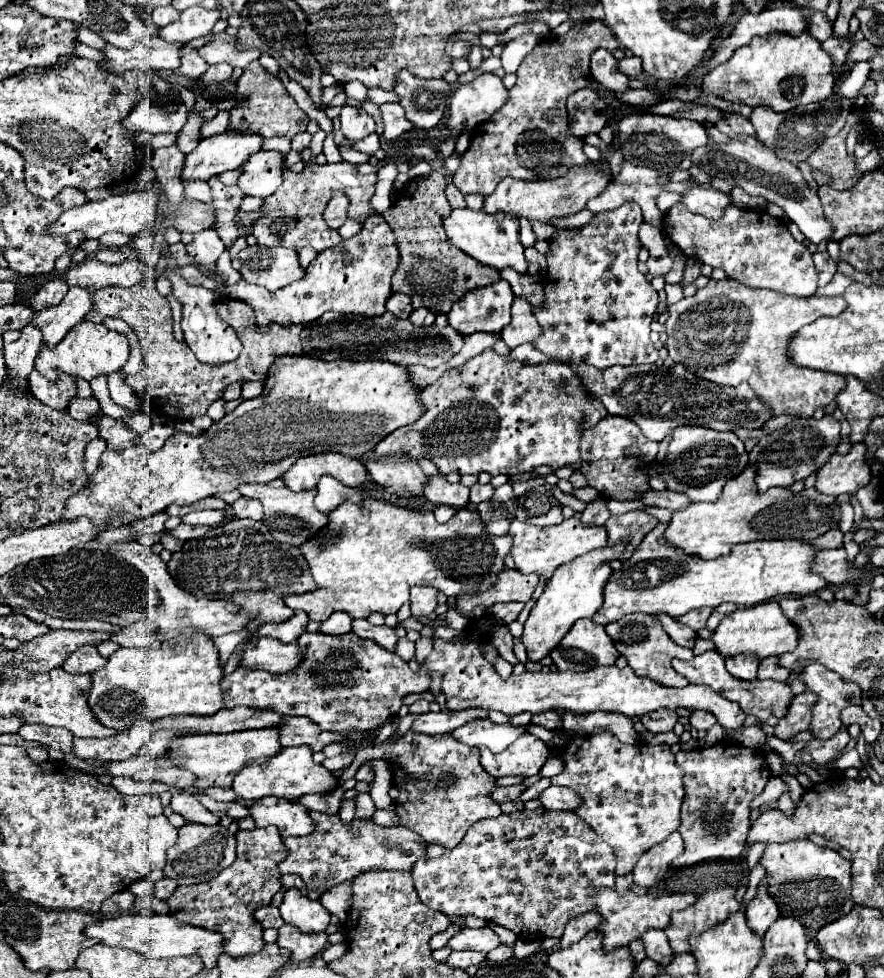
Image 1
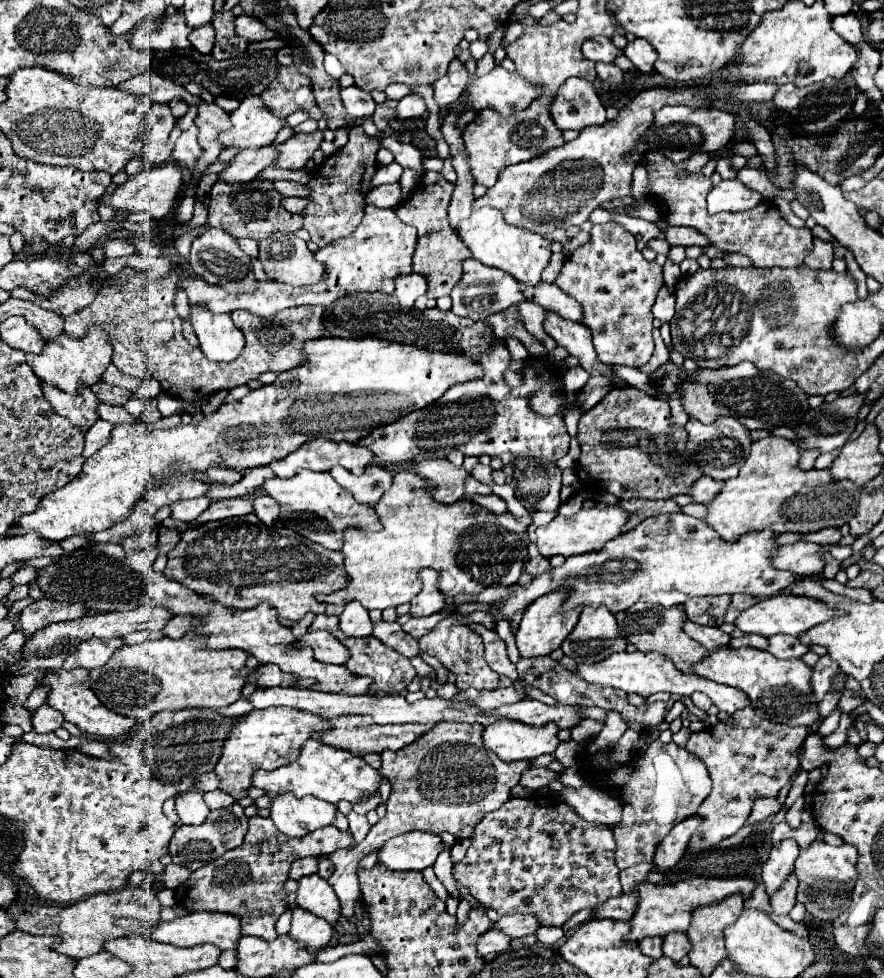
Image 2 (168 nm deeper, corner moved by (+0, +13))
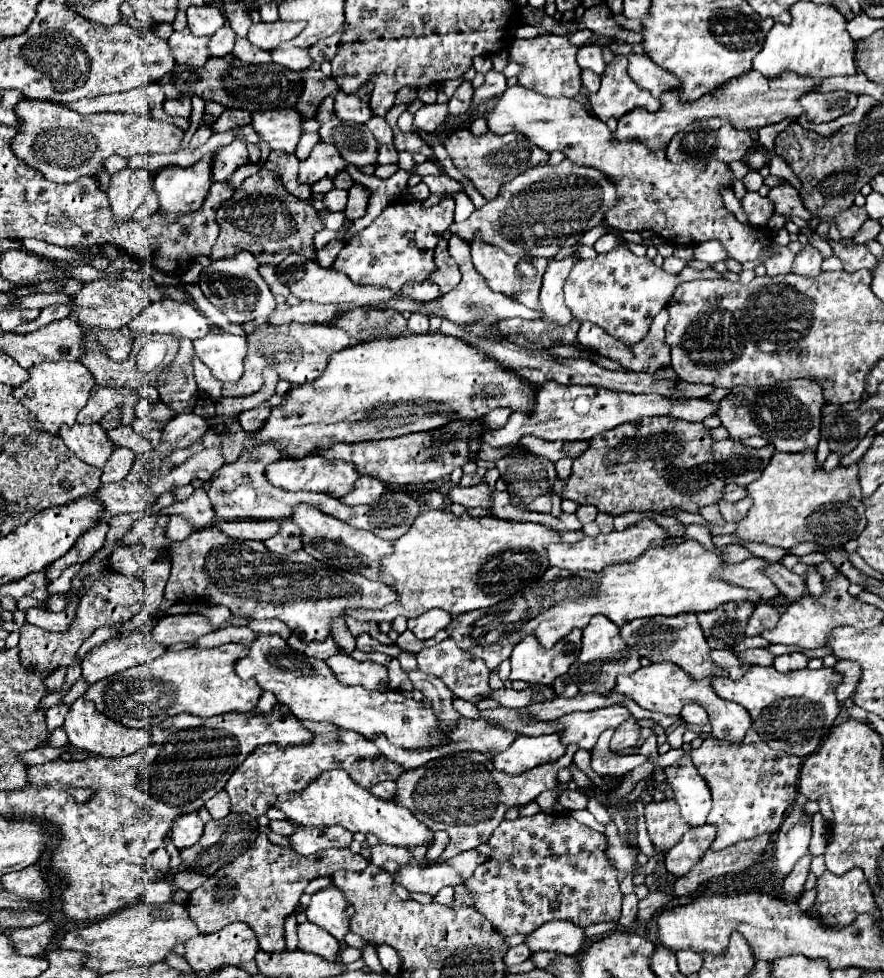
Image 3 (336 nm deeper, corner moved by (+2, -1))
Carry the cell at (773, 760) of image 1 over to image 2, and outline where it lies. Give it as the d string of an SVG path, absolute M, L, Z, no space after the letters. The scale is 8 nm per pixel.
M815 839L809 847L801 847L801 853L795 861L793 873L799 881L797 901L805 905L807 915L821 923L831 923L839 913L845 913L851 903L851 893L857 881L857 849L843 843L841 847L831 847L825 841Z

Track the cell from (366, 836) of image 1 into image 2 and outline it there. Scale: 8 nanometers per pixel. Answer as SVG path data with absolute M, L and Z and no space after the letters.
M411 831L411 833L403 833L401 837L393 837L383 847L379 847L377 859L389 869L423 871L425 867L431 867L435 863L441 851L443 851L443 843L439 835Z

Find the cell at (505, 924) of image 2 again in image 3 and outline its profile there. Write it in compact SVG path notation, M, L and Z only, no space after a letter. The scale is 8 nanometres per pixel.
M549 921L535 929L525 945L531 951L559 951L565 955L575 955L585 945L587 935L581 927L567 921Z

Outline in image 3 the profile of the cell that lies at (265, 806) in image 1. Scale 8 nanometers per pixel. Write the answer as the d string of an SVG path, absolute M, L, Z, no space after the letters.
M297 825L295 833L289 839L297 853L313 855L313 853L329 849L329 847L349 847L353 843L353 833L345 831L343 827L301 827L301 825Z

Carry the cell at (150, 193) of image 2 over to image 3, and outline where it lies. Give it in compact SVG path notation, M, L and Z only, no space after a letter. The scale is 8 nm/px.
M213 153L201 157L191 167L169 165L159 169L155 177L155 191L161 199L161 211L167 217L173 219L193 213L205 203L213 183L209 179L209 167L213 167Z

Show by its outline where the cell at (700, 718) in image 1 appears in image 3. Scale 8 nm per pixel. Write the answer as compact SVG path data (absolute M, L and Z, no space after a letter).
M689 703L689 705L685 705L683 711L681 711L681 715L683 715L685 721L689 721L689 723L693 723L693 725L701 725L701 727L703 727L703 725L709 723L707 713L705 713L703 707L697 705L697 703Z

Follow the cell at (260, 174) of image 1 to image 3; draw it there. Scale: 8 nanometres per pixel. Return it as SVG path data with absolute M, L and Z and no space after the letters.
M317 143L311 155L301 161L299 181L301 183L315 183L323 177L333 179L347 167L345 159L341 159L341 153L331 143Z

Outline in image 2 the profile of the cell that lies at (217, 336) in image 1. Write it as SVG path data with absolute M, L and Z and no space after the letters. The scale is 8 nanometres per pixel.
M191 305L189 321L199 339L203 355L211 361L233 361L239 357L245 337L227 313L211 313L205 305Z

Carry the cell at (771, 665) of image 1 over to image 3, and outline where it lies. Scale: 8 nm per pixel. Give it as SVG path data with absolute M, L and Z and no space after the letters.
M791 653L791 655L781 655L775 659L775 669L781 671L781 673L787 673L787 671L797 671L797 669L805 669L807 667L807 657L803 653Z

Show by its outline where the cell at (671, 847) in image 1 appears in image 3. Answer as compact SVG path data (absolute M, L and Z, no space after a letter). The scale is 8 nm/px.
M709 823L693 827L691 831L687 831L681 837L681 841L667 853L667 857L665 857L667 871L675 877L687 875L691 871L691 867L709 849L709 843L713 843L713 839L717 837L715 833L717 833L717 827L713 827Z

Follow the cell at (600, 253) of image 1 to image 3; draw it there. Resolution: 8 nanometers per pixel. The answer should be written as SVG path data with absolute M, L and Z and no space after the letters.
M617 245L613 251L597 255L595 259L579 261L577 267L573 267L573 271L565 281L565 303L575 319L595 323L609 335L621 339L623 343L633 345L647 335L653 317L667 307L679 283L691 279L717 279L717 277L721 275L713 269L697 271L691 267L685 267L681 275L671 275L655 267L651 259L647 257L639 259L625 245Z

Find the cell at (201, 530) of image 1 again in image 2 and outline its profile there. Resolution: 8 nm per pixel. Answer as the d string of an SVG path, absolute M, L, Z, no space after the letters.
M237 497L237 499L221 499L221 501L213 501L209 505L209 509L205 513L201 513L195 521L191 521L189 525L203 525L215 519L227 519L227 517L239 517L239 515L247 515L253 513L253 505L249 501L249 497Z

